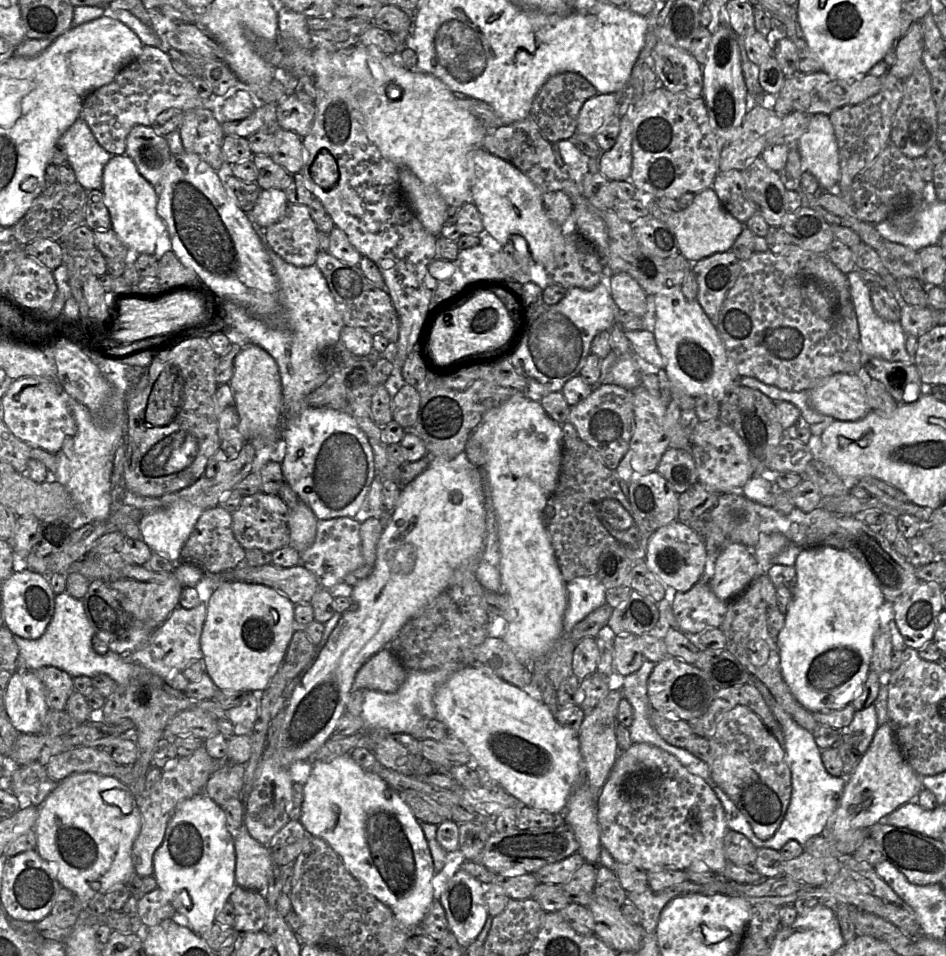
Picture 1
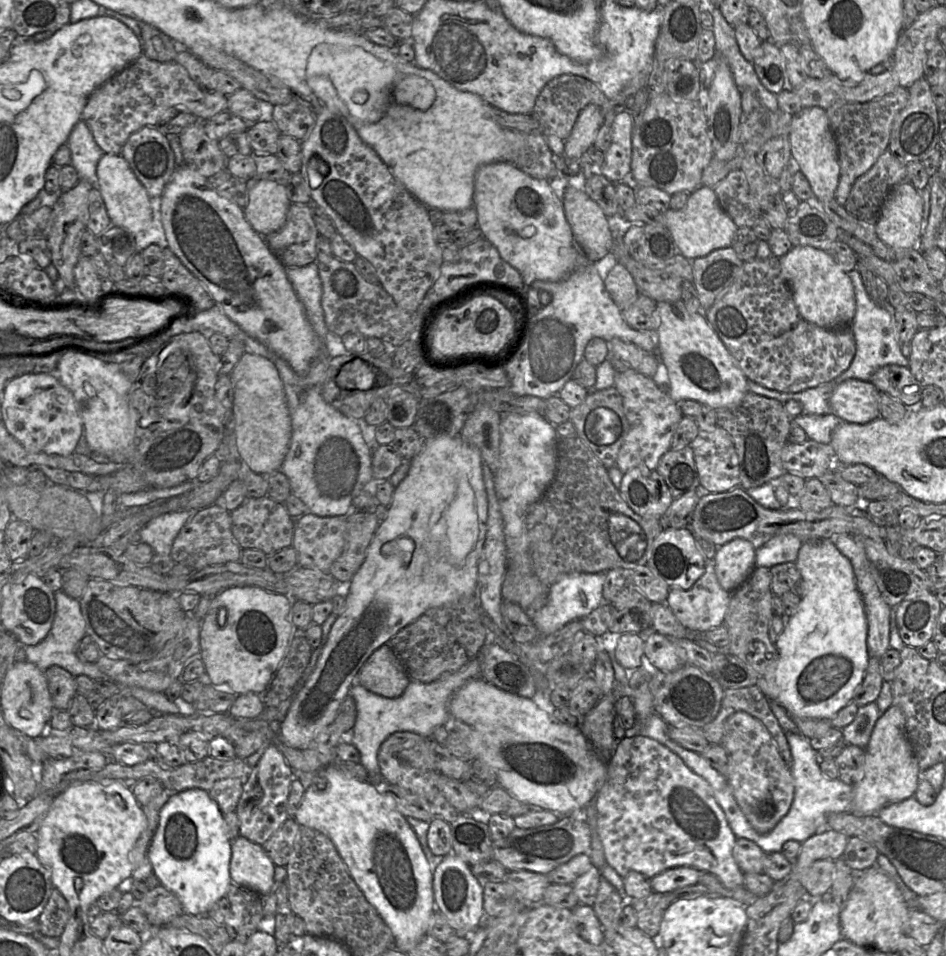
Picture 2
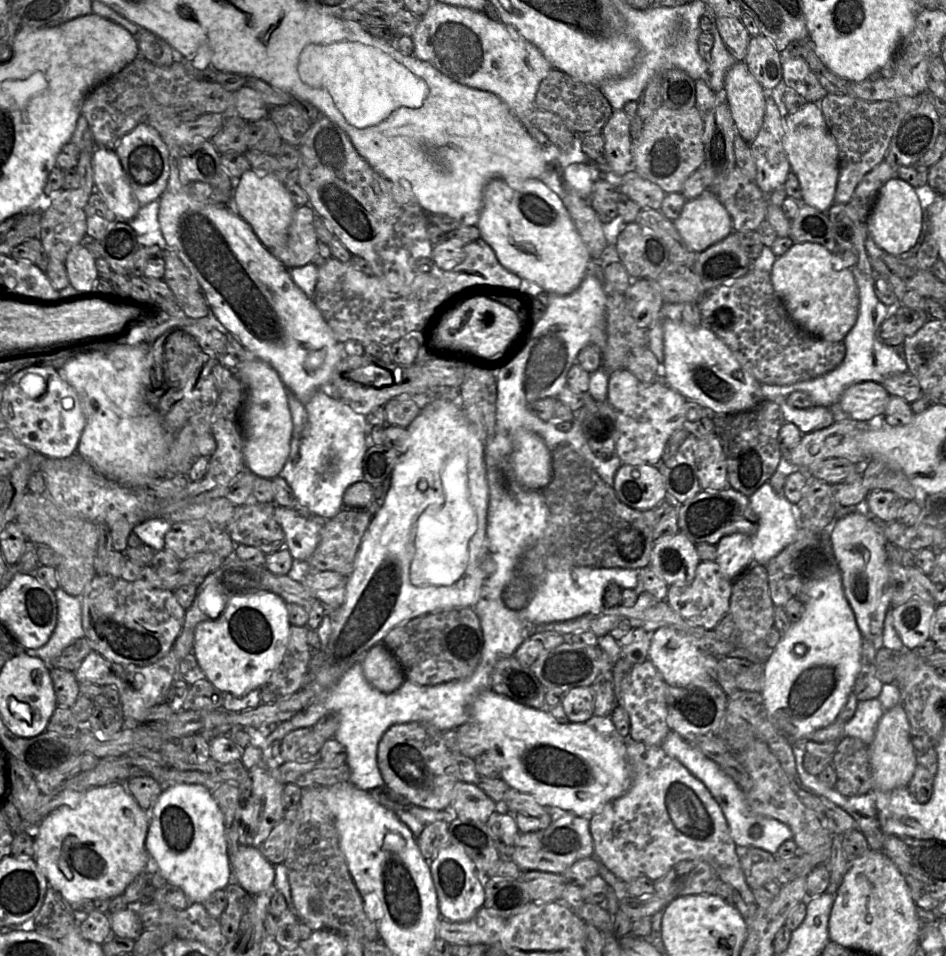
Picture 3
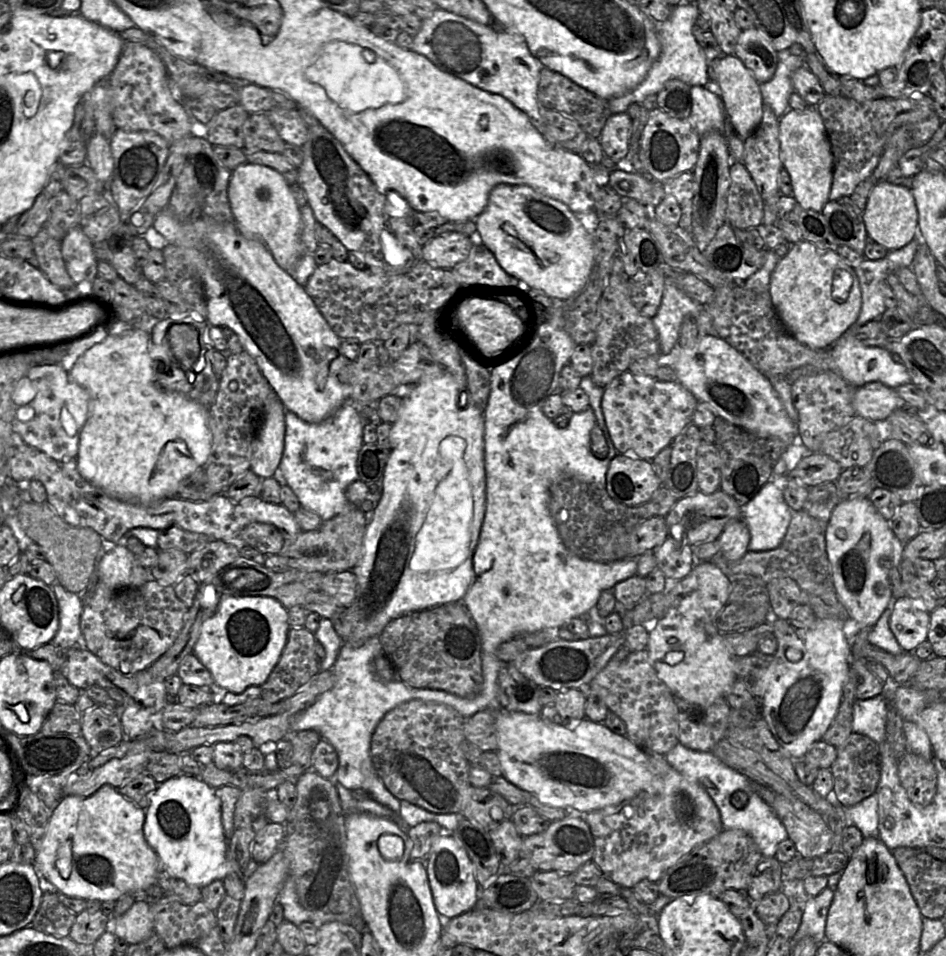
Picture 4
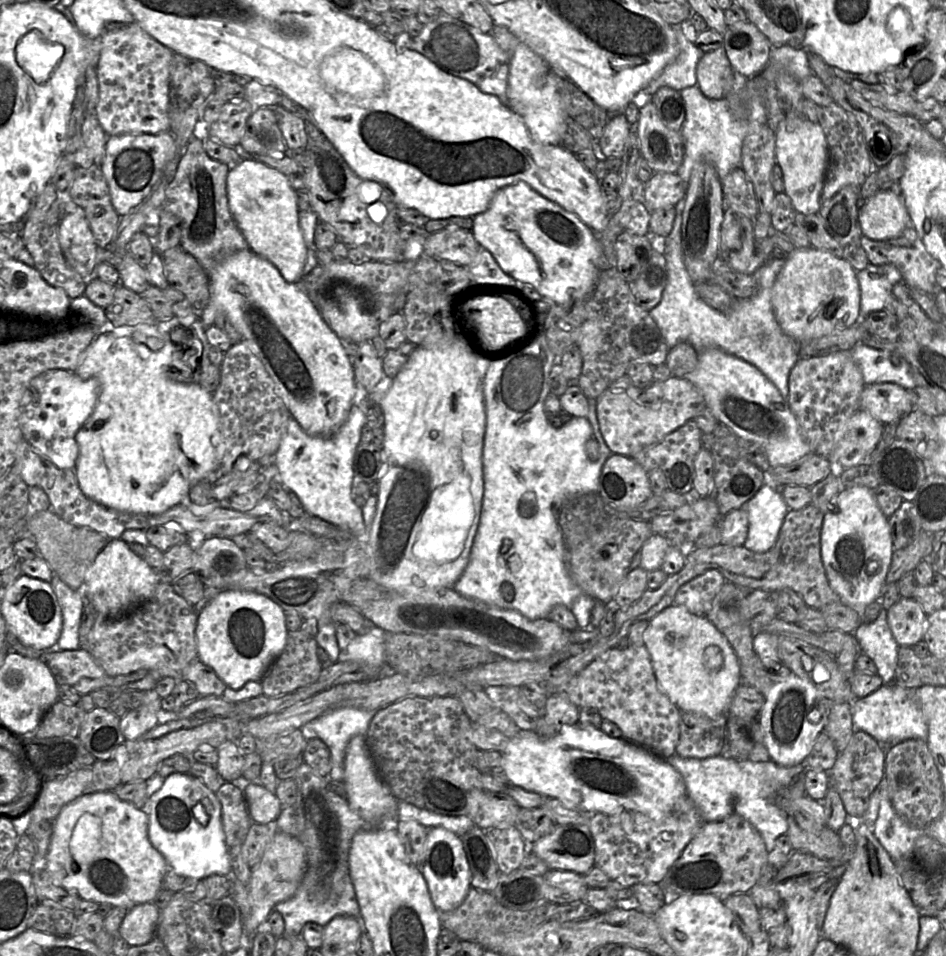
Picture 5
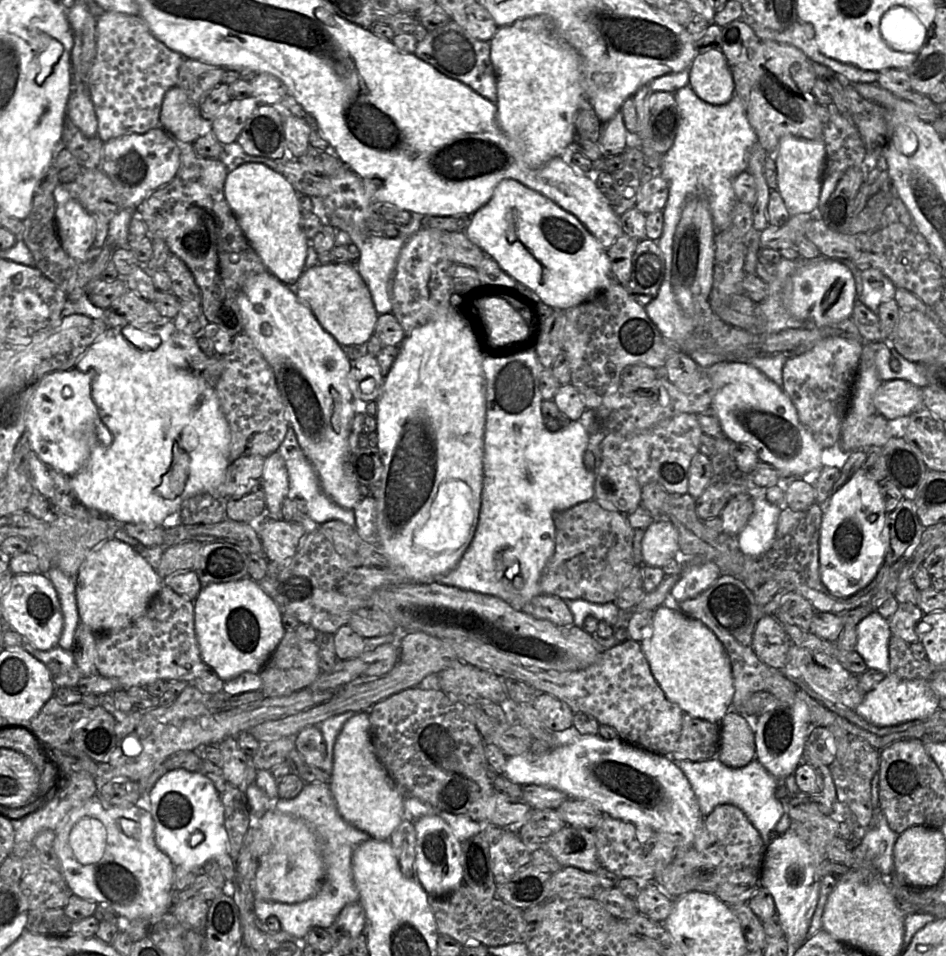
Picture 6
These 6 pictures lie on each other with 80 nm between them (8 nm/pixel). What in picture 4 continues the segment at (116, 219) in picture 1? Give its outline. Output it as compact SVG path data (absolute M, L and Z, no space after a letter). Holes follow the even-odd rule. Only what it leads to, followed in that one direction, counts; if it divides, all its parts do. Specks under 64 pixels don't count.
M95 132L87 141L86 149L86 163L92 168L107 190L114 167L109 139L99 132Z

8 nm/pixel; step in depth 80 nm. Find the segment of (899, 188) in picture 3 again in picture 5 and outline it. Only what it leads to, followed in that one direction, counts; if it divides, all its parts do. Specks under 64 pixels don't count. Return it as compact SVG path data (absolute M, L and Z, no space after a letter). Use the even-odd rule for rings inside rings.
M880 190L860 204L858 219L864 236L887 240L899 236L911 225L902 195Z

